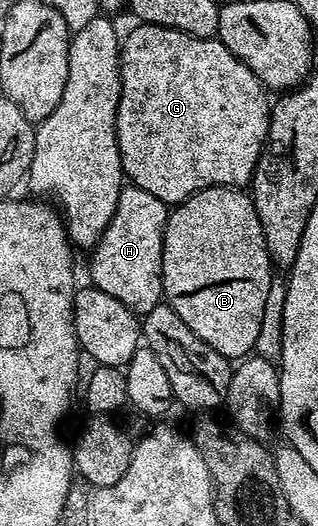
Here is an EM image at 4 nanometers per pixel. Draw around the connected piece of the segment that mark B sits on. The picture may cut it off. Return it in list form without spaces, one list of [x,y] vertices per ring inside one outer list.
[[[210,186],[204,190],[198,190],[168,213],[163,237],[163,296],[166,305],[171,306],[173,312],[177,312],[177,316],[181,316],[181,320],[185,320],[185,324],[189,324],[189,328],[193,328],[193,332],[201,336],[205,344],[209,344],[209,348],[221,352],[221,356],[225,356],[228,360],[247,358],[259,342],[259,333],[263,330],[263,317],[267,314],[267,301],[271,298],[271,270],[273,271],[273,263],[265,244],[265,232],[257,216],[255,201],[251,199],[246,189],[233,186]]]

